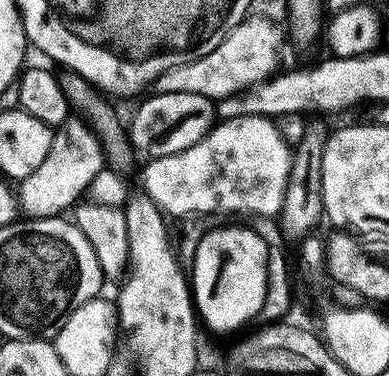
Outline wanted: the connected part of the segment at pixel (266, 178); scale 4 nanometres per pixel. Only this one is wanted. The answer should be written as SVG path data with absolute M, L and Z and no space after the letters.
M238 117L237 119L229 119L228 121L220 120L218 124L212 128L211 132L206 133L202 139L198 141L193 147L189 147L185 151L181 151L180 153L174 153L173 155L169 155L168 157L157 157L146 162L147 166L143 169L143 189L142 191L145 194L145 197L155 204L156 207L162 209L164 214L170 215L171 213L175 217L179 217L178 219L187 219L192 215L197 215L193 213L251 213L250 216L252 218L266 217L266 218L278 218L284 206L288 204L289 199L287 199L287 184L291 181L291 149L287 146L287 141L283 138L283 133L278 129L276 122L272 120L270 117Z

